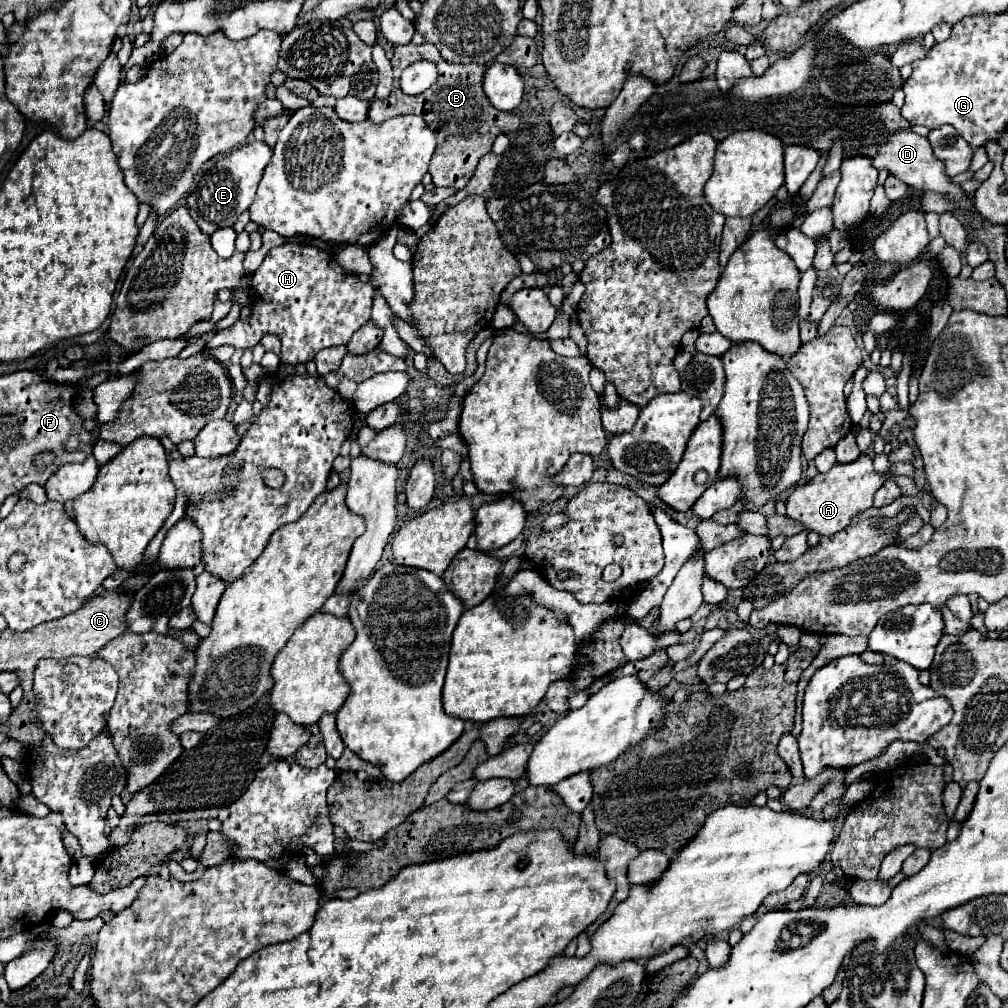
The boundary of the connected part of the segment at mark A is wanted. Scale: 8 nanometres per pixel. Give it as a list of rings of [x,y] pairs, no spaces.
[[[861,454],[855,462],[849,464],[835,464],[829,472],[817,474],[811,482],[795,488],[789,494],[787,500],[787,516],[801,522],[807,530],[813,530],[821,536],[833,536],[841,530],[845,530],[851,524],[851,518],[863,510],[869,510],[873,506],[873,496],[875,492],[883,486],[887,476],[897,476],[897,474],[907,474],[913,476],[915,470],[911,462],[891,466],[883,476],[875,472],[873,460],[869,454]]]

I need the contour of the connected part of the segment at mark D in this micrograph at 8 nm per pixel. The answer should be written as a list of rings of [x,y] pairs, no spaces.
[[[893,132],[885,142],[883,146],[879,146],[879,152],[871,158],[873,162],[873,168],[877,170],[889,170],[889,174],[897,176],[899,180],[903,180],[907,186],[915,188],[915,190],[935,190],[935,192],[947,192],[947,198],[951,204],[957,204],[967,196],[957,184],[951,184],[947,174],[945,174],[945,168],[943,168],[943,162],[935,160],[933,152],[931,152],[931,146],[929,146],[929,140],[915,134],[915,132]]]

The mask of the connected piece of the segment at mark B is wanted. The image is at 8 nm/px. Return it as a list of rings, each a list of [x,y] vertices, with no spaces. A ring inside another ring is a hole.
[[[425,42],[421,46],[417,46],[417,44],[395,46],[395,56],[393,56],[391,64],[393,64],[393,72],[395,72],[391,94],[385,100],[373,98],[369,104],[367,118],[371,122],[379,124],[379,122],[393,118],[393,116],[419,114],[425,120],[425,124],[435,132],[435,138],[437,138],[437,148],[435,148],[435,154],[429,162],[429,174],[433,178],[433,184],[435,186],[451,186],[455,190],[461,190],[471,180],[479,160],[491,152],[495,138],[499,134],[515,132],[519,128],[519,116],[501,112],[501,110],[493,108],[493,104],[485,96],[479,96],[479,90],[483,88],[481,86],[483,74],[489,64],[469,64],[469,66],[447,64],[439,56],[437,48],[429,42]],[[423,58],[433,60],[437,64],[439,78],[423,94],[405,96],[399,88],[399,76],[403,72],[403,64],[413,64]]]

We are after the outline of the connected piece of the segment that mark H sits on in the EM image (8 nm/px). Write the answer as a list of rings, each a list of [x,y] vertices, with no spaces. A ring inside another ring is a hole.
[[[285,244],[271,248],[263,264],[251,278],[253,308],[245,320],[239,318],[233,326],[213,334],[206,349],[231,344],[236,349],[254,347],[264,334],[281,338],[281,362],[299,364],[311,360],[319,350],[347,344],[355,330],[359,330],[371,316],[373,286],[363,284],[355,274],[345,272],[335,256],[317,250],[315,246]]]

